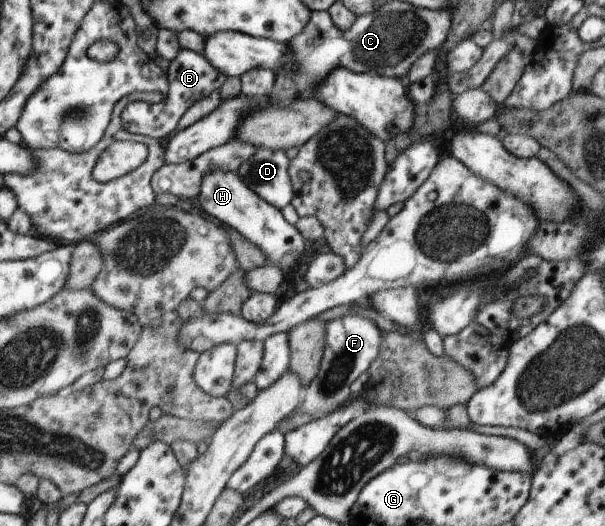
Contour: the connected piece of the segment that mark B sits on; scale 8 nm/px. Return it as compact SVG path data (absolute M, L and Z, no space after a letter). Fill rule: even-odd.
M181 48L179 54L170 61L169 67L165 69L167 82L169 82L167 96L160 103L148 104L144 101L129 103L121 113L121 122L127 132L157 138L157 140L169 136L177 128L179 119L188 108L191 108L195 102L207 98L215 90L220 90L228 78L225 74L221 74L215 66L211 66L203 53L198 54L190 49Z

